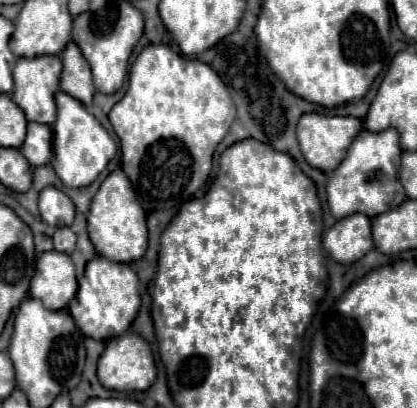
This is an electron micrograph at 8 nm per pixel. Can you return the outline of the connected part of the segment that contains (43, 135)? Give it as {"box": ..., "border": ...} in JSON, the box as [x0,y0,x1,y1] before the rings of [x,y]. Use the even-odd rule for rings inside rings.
{"box":[21,122,53,166],"border":[[[31,122],[27,126],[27,138],[21,146],[31,166],[45,166],[53,156],[53,130],[47,124]]]}

